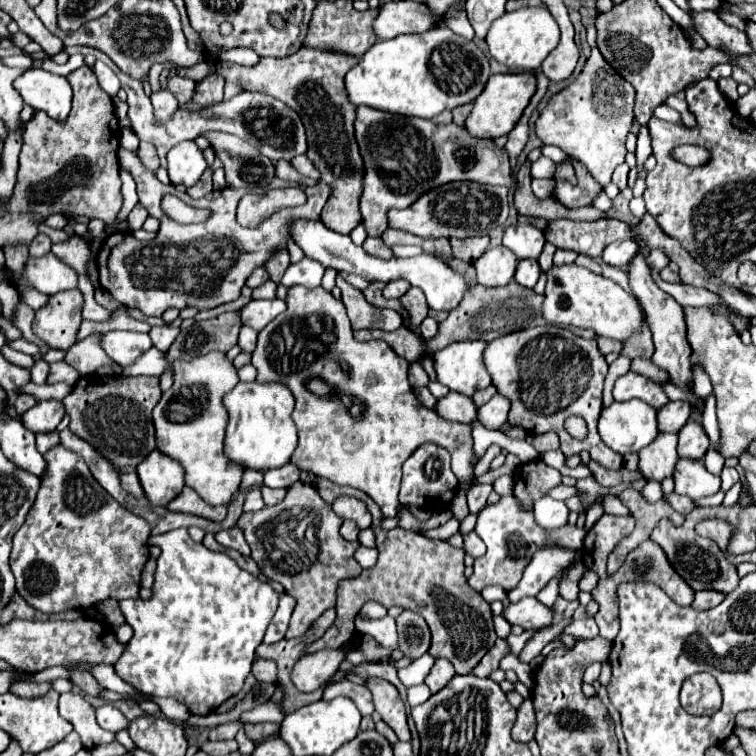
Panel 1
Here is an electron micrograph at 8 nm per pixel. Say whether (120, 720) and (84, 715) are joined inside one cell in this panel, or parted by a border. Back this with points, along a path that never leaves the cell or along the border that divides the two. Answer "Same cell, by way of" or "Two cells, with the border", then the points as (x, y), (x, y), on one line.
Two cells, with the border (96, 705), (95, 716), (98, 725), (100, 725), (100, 727), (103, 727), (105, 730), (112, 731), (112, 733), (116, 733)

